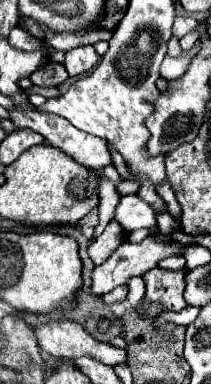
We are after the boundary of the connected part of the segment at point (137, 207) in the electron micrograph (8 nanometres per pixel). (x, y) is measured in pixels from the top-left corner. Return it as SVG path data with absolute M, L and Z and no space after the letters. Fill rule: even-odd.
M121 195L117 207L115 207L115 221L125 229L125 231L135 231L135 229L147 229L151 239L165 239L169 241L167 235L163 235L157 225L155 225L155 211L137 195Z

